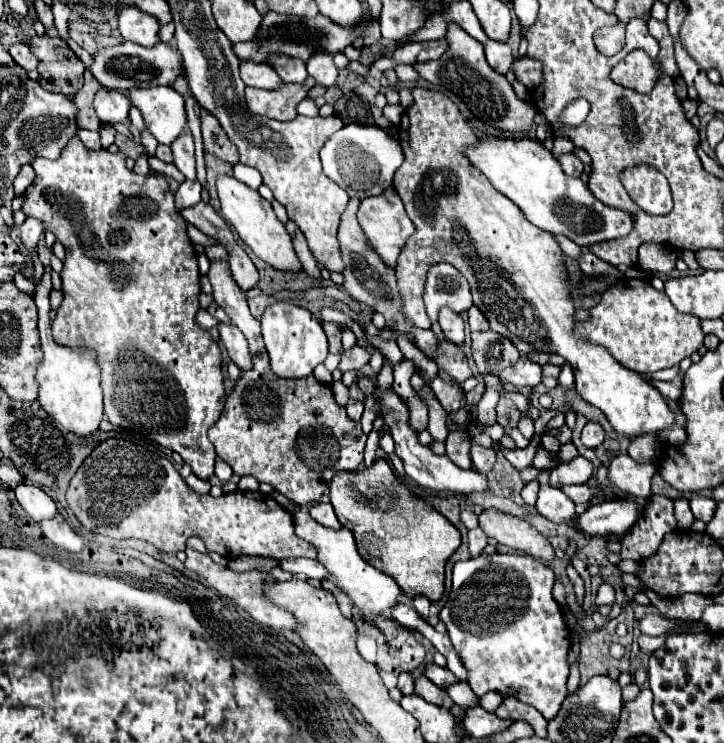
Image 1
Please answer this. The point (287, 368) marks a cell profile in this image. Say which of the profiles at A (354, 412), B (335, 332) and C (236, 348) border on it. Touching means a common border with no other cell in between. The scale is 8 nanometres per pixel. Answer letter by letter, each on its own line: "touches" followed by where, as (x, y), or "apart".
A: apart
B: touches (325, 335)
C: apart

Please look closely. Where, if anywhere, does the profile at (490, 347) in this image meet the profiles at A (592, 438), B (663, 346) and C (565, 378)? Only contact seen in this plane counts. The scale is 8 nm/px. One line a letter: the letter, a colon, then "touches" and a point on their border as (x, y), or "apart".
A: apart
B: apart
C: apart

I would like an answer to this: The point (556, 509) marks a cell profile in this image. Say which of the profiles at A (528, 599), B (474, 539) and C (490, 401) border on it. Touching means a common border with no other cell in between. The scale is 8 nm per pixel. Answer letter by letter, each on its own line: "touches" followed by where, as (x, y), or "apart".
A: apart
B: apart
C: apart

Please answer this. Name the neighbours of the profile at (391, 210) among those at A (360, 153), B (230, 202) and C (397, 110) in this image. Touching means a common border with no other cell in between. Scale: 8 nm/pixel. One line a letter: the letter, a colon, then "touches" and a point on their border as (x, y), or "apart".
A: touches (378, 194)
B: apart
C: apart

